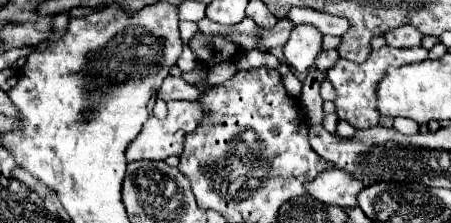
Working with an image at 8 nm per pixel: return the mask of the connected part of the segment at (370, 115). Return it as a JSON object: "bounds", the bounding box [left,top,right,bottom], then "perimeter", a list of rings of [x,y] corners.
{"bounds":[327,46,427,128],"perimeter":[[[383,46],[381,50],[373,50],[371,56],[363,64],[355,64],[355,62],[349,62],[349,60],[341,58],[327,72],[327,78],[331,80],[333,88],[337,90],[335,106],[337,106],[339,120],[347,120],[353,128],[373,128],[373,126],[377,126],[381,114],[377,114],[375,92],[377,92],[377,84],[381,82],[381,78],[387,74],[389,68],[399,68],[399,66],[421,62],[421,60],[427,60],[427,50],[423,46],[415,46],[415,48]]]}

